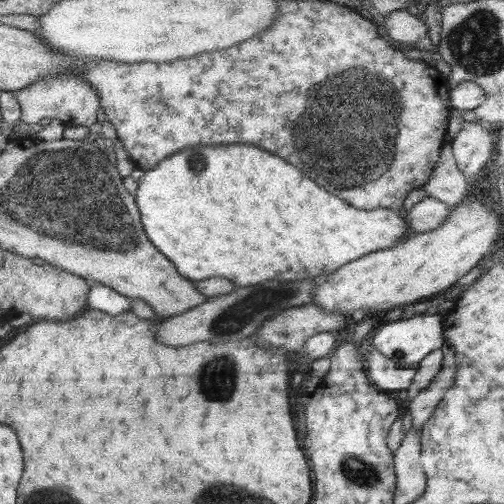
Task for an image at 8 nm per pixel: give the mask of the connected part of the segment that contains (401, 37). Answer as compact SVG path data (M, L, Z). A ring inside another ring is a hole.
M405 9L389 12L385 16L385 30L392 40L413 45L428 34L424 18L419 19Z

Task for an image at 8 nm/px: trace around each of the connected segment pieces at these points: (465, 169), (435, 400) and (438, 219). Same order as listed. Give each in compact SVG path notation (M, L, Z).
M465 121L459 133L451 142L458 168L469 178L472 174L481 174L482 168L492 156L492 137L485 124Z
M446 342L441 346L443 352L443 365L434 376L434 380L418 392L418 396L410 401L405 411L412 414L412 429L422 430L424 423L433 415L434 409L442 401L442 396L454 382L456 374L455 352L454 349Z
M430 196L403 212L412 233L423 233L438 228L450 214L451 207Z

